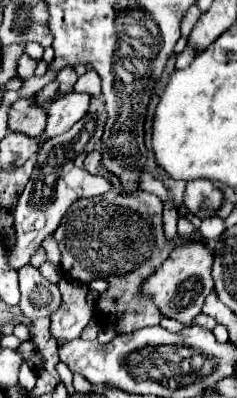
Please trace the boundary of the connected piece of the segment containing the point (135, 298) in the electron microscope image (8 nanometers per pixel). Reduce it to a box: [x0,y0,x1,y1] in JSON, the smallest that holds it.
[54,180,174,334]

